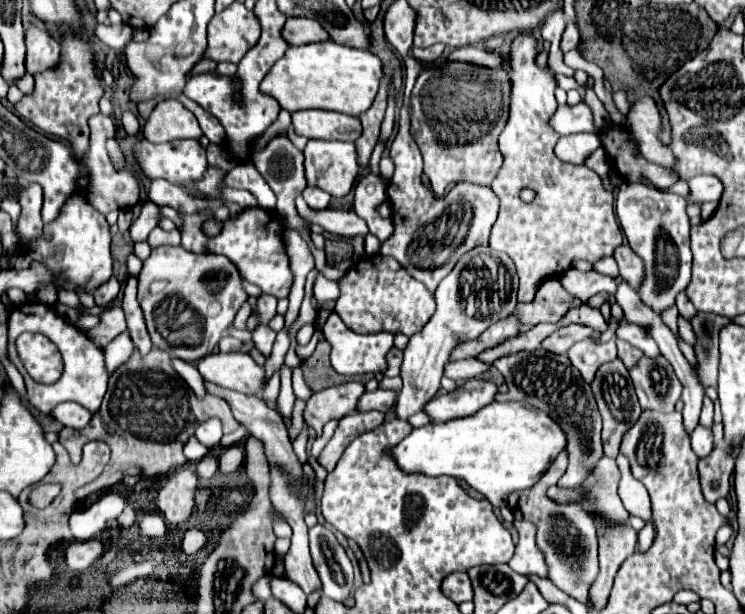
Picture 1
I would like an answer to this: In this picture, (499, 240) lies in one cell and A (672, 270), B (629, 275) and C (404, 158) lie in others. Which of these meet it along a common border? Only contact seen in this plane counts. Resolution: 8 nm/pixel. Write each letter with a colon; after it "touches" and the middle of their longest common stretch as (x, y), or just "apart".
A: touches (617, 218)
B: touches (616, 247)
C: touches (497, 212)

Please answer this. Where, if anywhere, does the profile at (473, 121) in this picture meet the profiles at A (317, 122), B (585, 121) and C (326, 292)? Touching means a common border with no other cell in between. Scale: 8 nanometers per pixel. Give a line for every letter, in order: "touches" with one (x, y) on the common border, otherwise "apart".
A: apart
B: apart
C: apart

